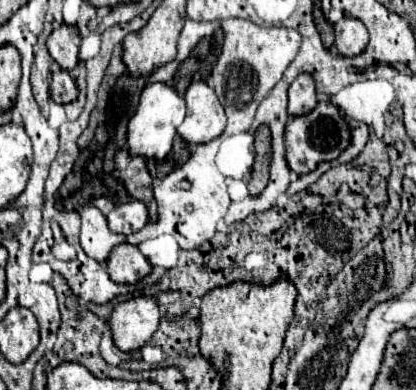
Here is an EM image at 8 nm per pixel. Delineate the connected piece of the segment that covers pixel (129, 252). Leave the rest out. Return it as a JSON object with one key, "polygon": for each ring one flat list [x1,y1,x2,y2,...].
{"polygon":[[123,243,115,247,107,259,107,271,115,283,125,283,125,285,135,285,143,277,151,273,153,265,149,259,129,243]]}

